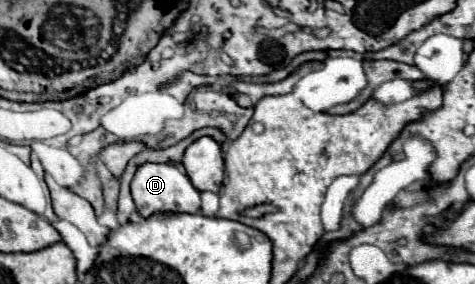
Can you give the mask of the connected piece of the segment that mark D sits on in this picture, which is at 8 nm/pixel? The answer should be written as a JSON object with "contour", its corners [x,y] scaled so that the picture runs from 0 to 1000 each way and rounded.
{"contour":[[[347,574],[297,581],[276,637],[276,687],[293,757],[305,771],[335,750],[415,750],[423,729],[419,673],[402,651],[381,581],[347,581]]]}

